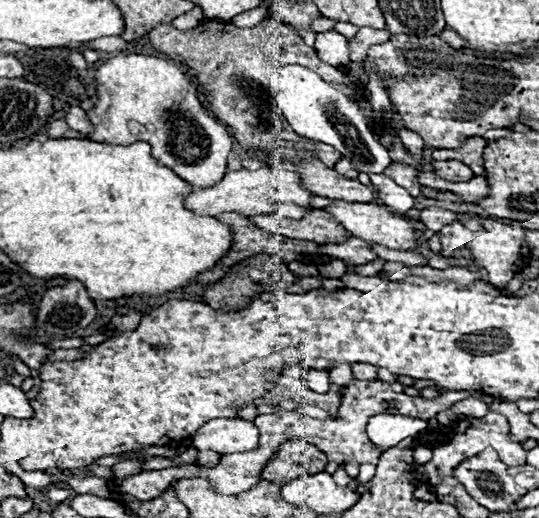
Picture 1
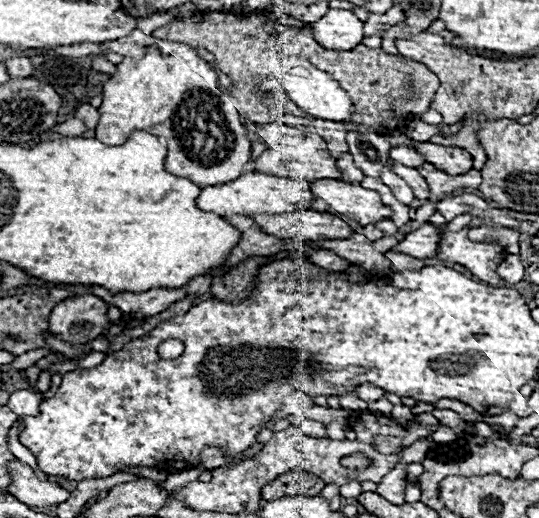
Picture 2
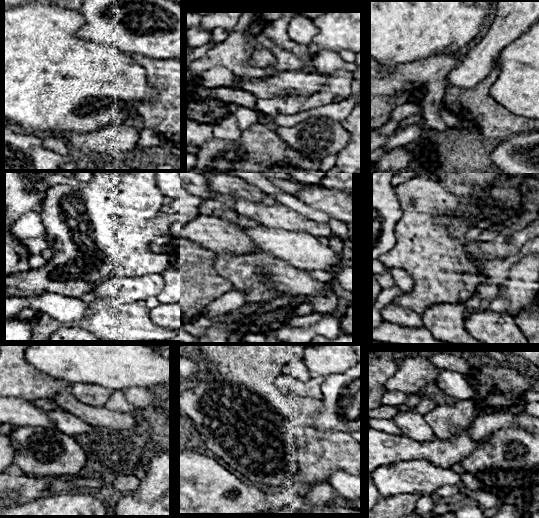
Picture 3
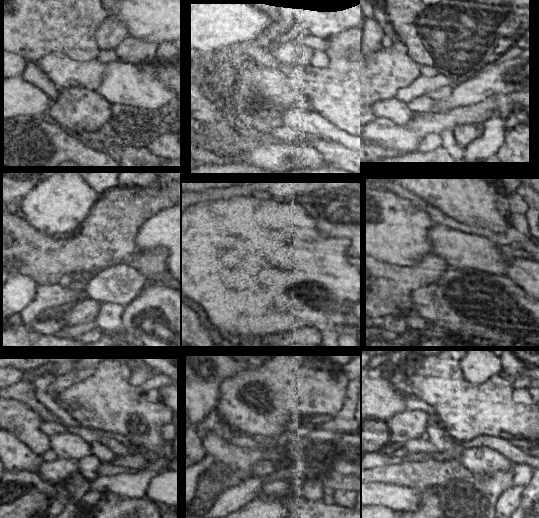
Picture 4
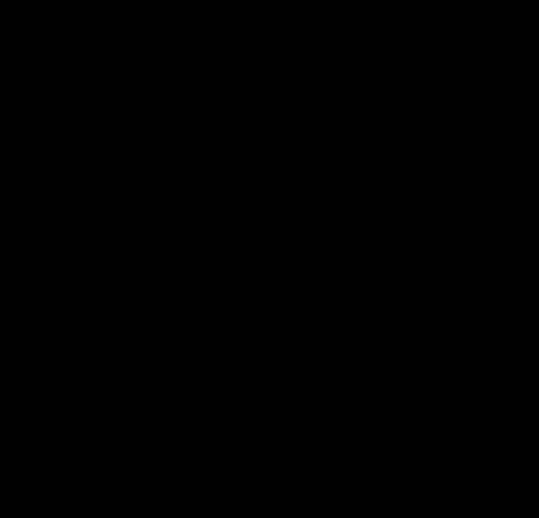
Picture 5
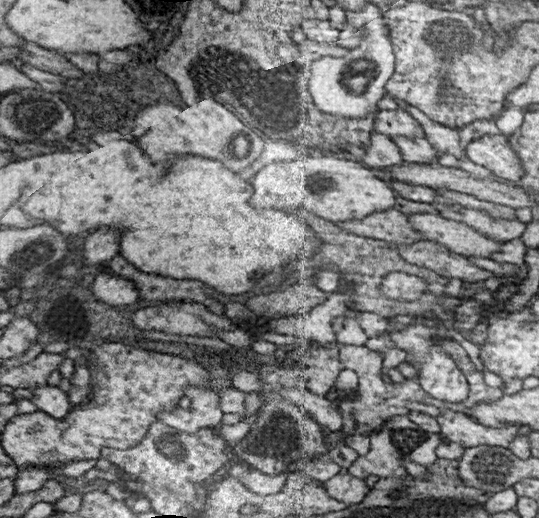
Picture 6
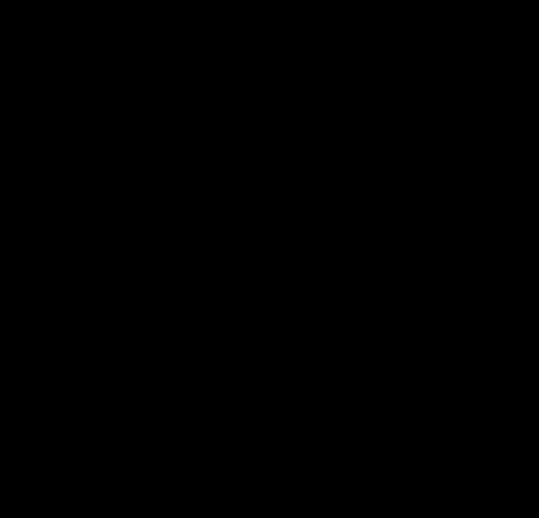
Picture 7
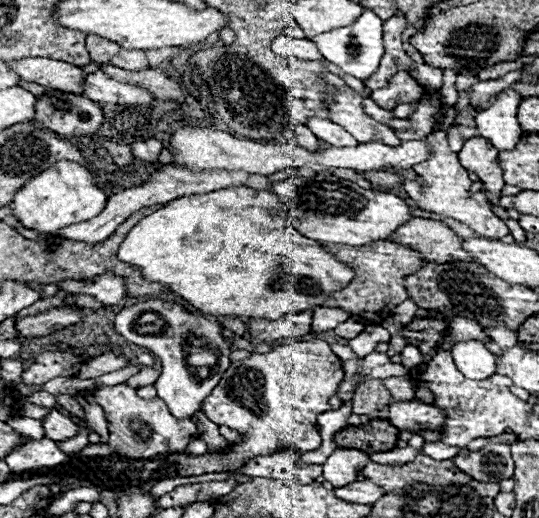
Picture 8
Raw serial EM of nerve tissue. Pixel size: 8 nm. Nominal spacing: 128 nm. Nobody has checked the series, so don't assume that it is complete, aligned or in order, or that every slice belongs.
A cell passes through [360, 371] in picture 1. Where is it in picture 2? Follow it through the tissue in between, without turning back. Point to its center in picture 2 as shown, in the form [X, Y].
[369, 393]

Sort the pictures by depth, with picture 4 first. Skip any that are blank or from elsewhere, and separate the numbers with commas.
4, 8, 3, 6, 1, 2

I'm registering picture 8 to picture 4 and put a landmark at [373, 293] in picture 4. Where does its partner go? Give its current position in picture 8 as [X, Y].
[367, 287]

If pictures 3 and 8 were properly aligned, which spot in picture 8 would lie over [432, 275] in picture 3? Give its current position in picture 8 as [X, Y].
[419, 105]

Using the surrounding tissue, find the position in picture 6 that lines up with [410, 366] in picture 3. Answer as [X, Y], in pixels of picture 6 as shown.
[53, 352]

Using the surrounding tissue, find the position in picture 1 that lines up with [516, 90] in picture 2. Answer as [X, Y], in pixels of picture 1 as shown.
[513, 105]

